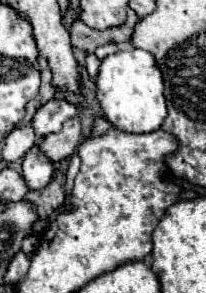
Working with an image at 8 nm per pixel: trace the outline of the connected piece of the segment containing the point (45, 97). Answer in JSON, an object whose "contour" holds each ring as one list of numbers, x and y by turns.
{"contour":[[41,65,41,89,37,93,37,101,39,105,45,105,53,97,55,97,55,87,51,85,51,71]]}

